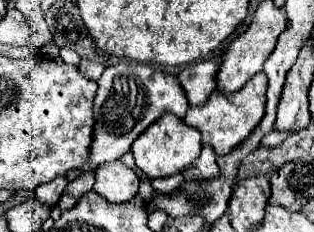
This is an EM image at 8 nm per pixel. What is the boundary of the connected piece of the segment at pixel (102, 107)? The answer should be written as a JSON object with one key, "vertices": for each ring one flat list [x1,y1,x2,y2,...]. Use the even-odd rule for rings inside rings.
{"vertices":[[121,61,119,65,107,67,97,83,99,89,93,101,93,113,97,123,89,155,89,163,95,165,115,161,123,153,127,153,133,141,165,111,183,119,185,111,189,109,185,91,175,75,153,71,149,65,137,61]]}

